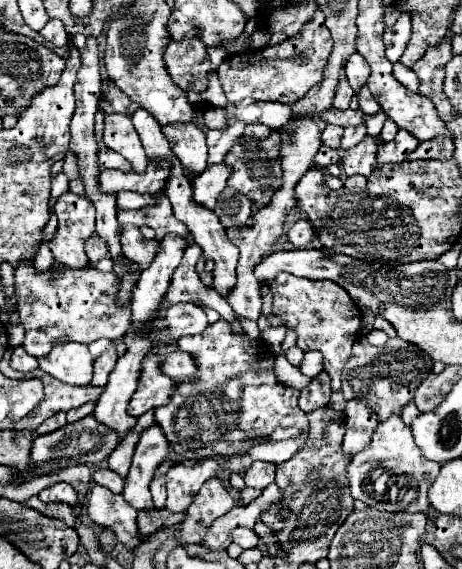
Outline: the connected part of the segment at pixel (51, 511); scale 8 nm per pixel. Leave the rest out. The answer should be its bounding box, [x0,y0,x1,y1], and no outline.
[26,497,76,527]

